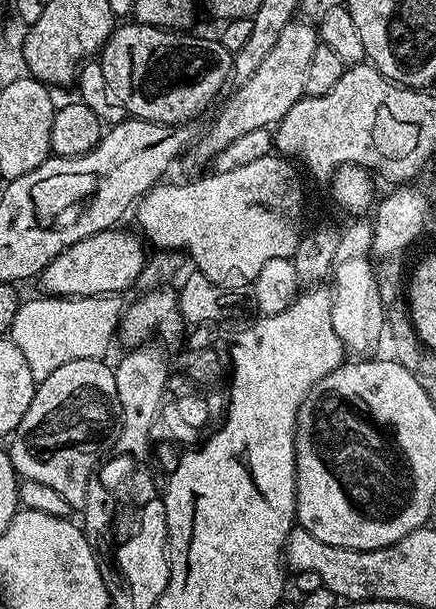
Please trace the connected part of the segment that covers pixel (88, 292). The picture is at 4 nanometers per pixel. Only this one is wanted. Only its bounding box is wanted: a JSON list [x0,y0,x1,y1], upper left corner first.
[37,229,147,299]

